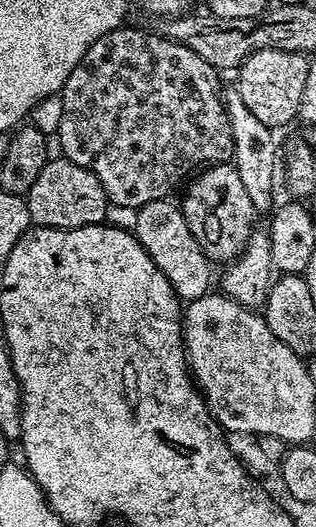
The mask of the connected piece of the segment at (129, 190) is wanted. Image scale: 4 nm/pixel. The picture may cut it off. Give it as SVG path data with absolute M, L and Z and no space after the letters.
M124 25L118 27L116 31L105 33L105 37L98 39L85 53L85 57L81 57L77 69L73 69L73 73L69 73L63 86L61 92L63 108L59 111L59 128L57 128L63 150L62 158L92 171L97 177L97 181L101 181L101 185L105 189L108 204L138 209L149 201L168 198L172 194L170 191L178 185L179 179L190 180L192 176L206 168L231 163L234 160L233 133L229 129L227 110L223 108L225 95L222 90L219 92L219 79L221 79L220 72L216 71L213 65L209 65L209 61L197 57L197 53L193 53L193 49L185 49L185 45L177 45L173 41L169 41L164 35L158 33L150 35L149 32L138 31L137 28L130 27L130 25Z

